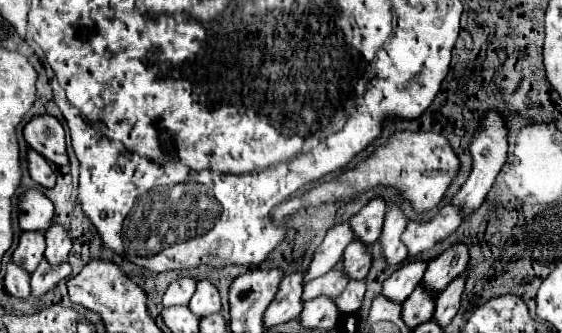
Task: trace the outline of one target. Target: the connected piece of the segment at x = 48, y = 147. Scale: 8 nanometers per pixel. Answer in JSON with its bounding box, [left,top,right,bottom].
[23,115,67,165]

